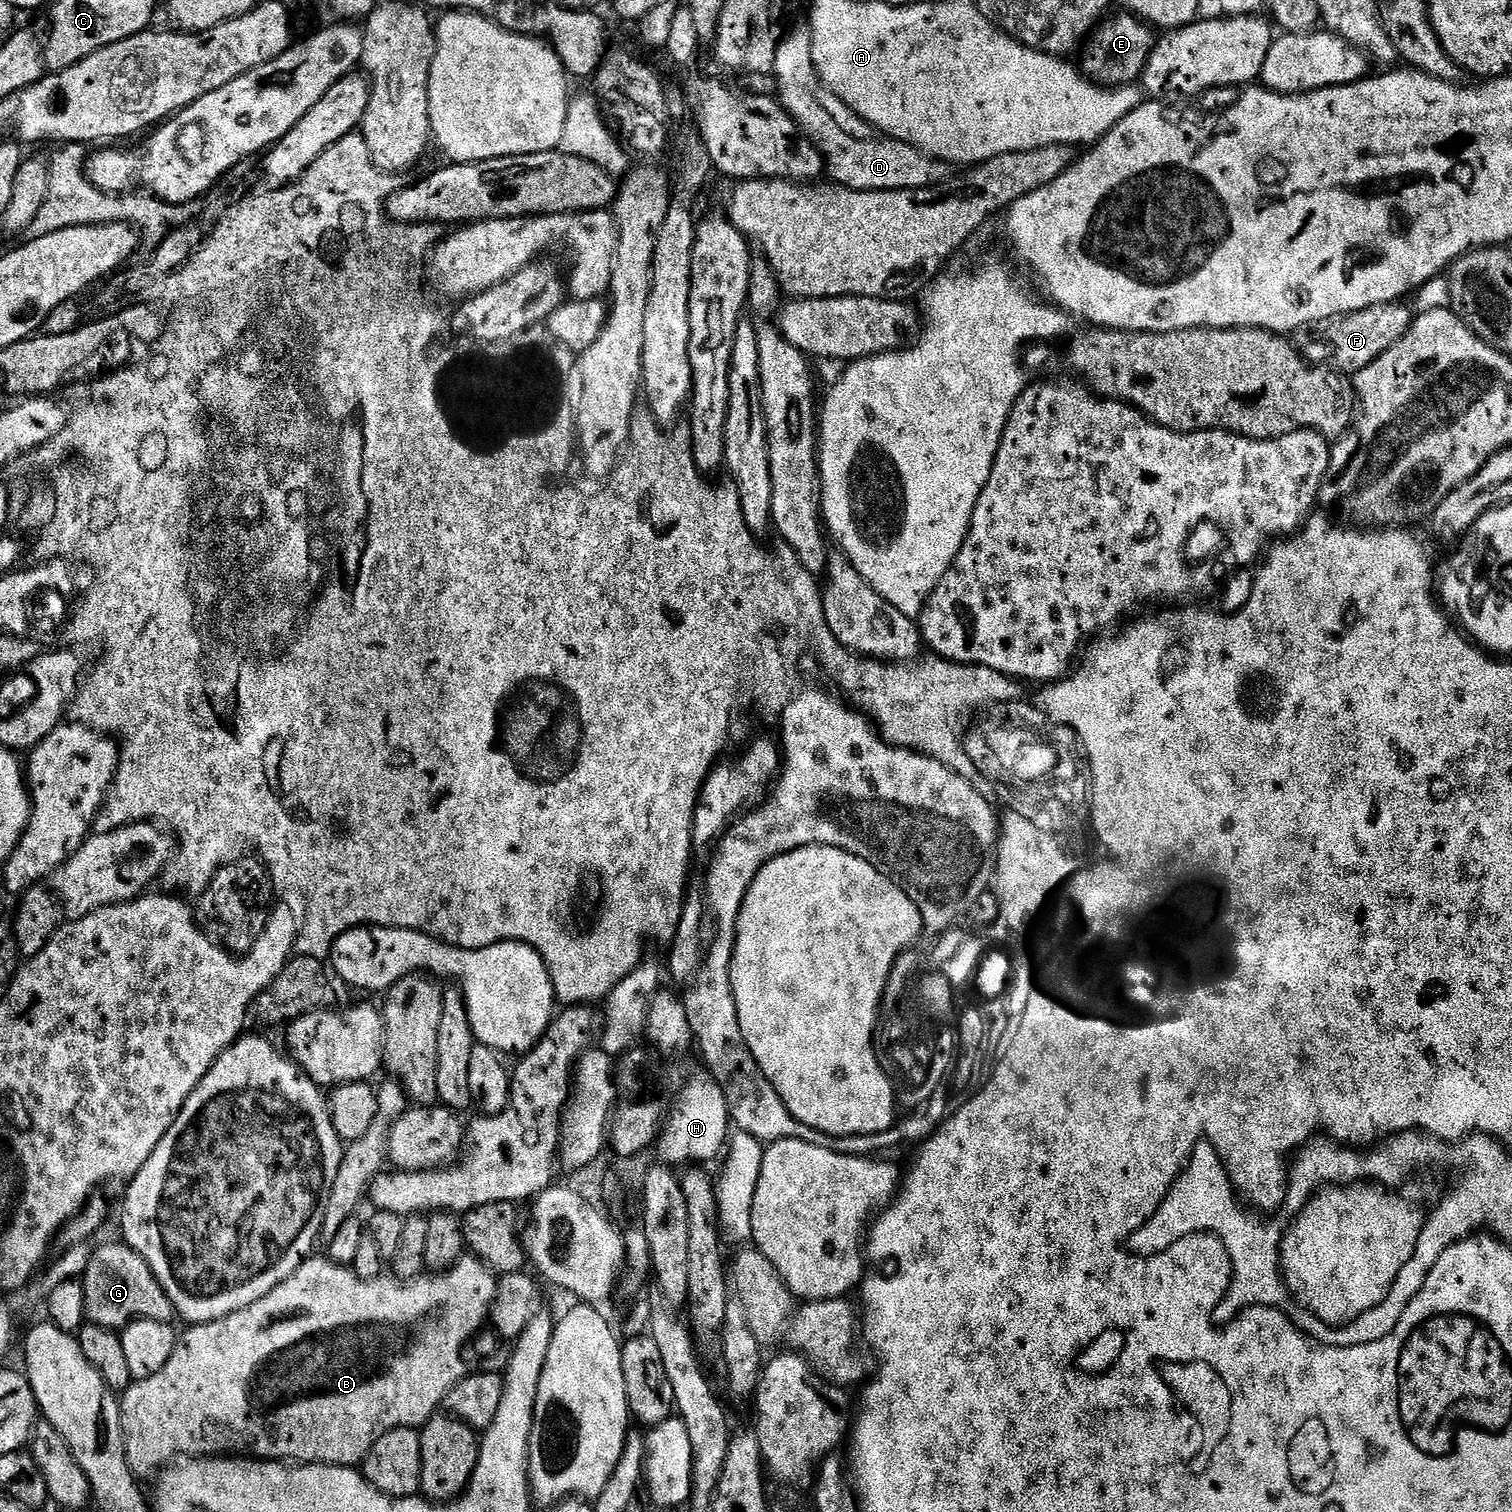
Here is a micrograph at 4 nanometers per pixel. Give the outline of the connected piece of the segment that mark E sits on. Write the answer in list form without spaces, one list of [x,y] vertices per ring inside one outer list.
[[[1131,14],[1119,15],[1109,15],[1103,23],[1092,29],[1082,48],[1084,61],[1078,64],[1080,71],[1101,88],[1121,88],[1137,83],[1143,77],[1148,55],[1152,53],[1153,29]]]

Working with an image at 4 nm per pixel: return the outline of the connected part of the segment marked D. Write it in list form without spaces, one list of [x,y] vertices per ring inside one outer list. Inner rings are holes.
[[[807,27],[796,28],[781,39],[772,76],[776,80],[775,95],[781,106],[792,115],[792,121],[800,127],[808,141],[820,151],[827,175],[843,188],[863,192],[914,190],[929,188],[934,181],[949,179],[950,168],[944,161],[933,160],[901,140],[891,140],[854,114],[842,98],[821,84],[812,65],[812,37]]]

